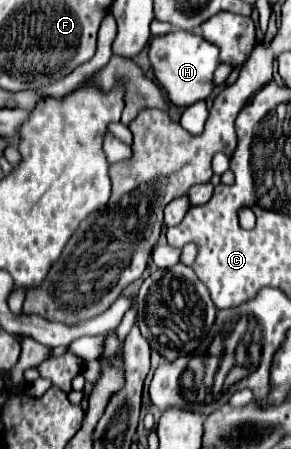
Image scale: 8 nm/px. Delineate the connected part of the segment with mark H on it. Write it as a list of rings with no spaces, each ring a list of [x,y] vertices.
[[[174,29],[172,33],[152,39],[148,57],[158,83],[166,89],[168,99],[178,107],[188,107],[200,99],[208,99],[212,93],[212,75],[218,67],[218,47],[208,43],[202,35]]]

